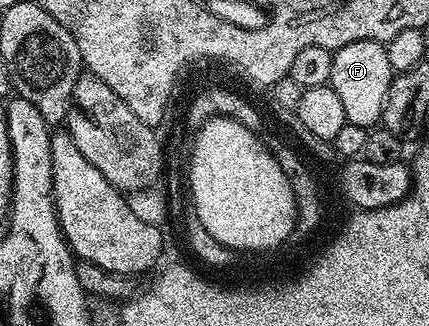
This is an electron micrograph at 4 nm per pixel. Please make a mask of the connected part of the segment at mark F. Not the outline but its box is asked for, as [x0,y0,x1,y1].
[327,41,393,129]

